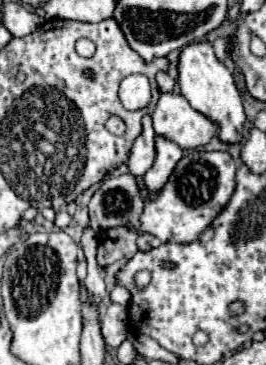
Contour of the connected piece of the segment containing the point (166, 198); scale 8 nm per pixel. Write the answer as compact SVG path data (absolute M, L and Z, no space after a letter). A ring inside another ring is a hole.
M189 150L183 154L169 182L157 196L151 198L143 186L143 180L137 178L143 194L147 196L147 204L141 214L141 230L157 236L161 242L191 244L193 240L199 240L201 232L213 224L231 200L235 192L235 170L235 162L227 152Z

